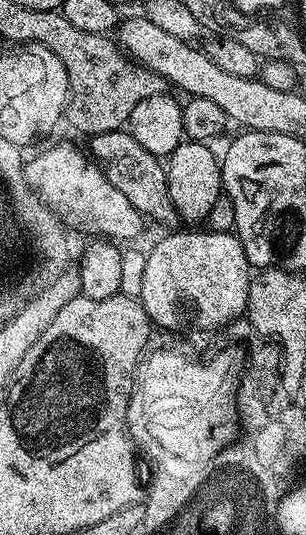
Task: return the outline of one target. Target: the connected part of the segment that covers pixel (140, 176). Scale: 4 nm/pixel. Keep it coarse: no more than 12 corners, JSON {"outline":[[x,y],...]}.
{"outline":[[126,129],[90,139],[103,174],[144,219],[180,225],[164,163]]}

